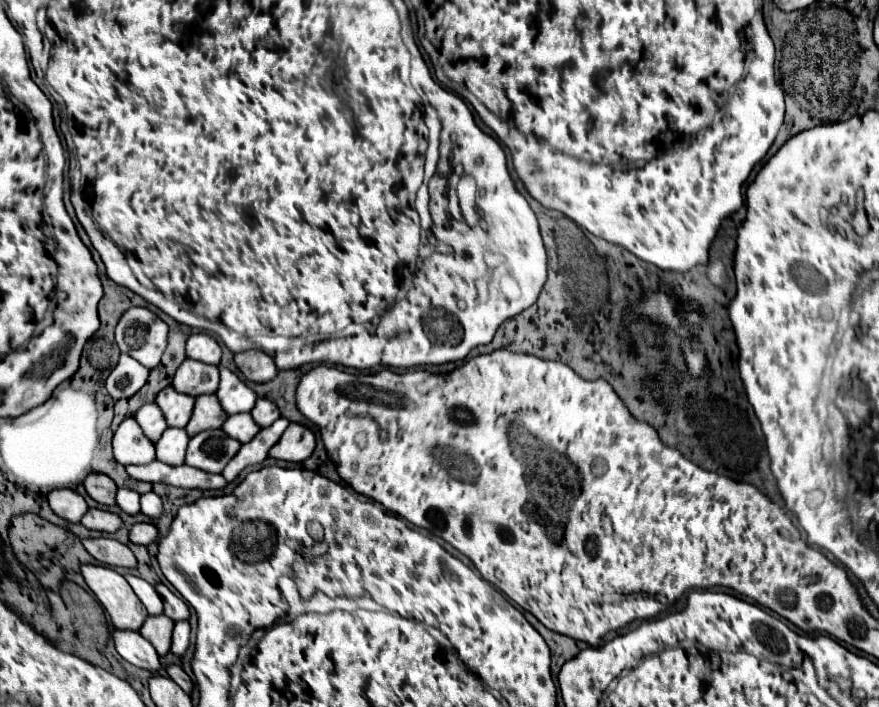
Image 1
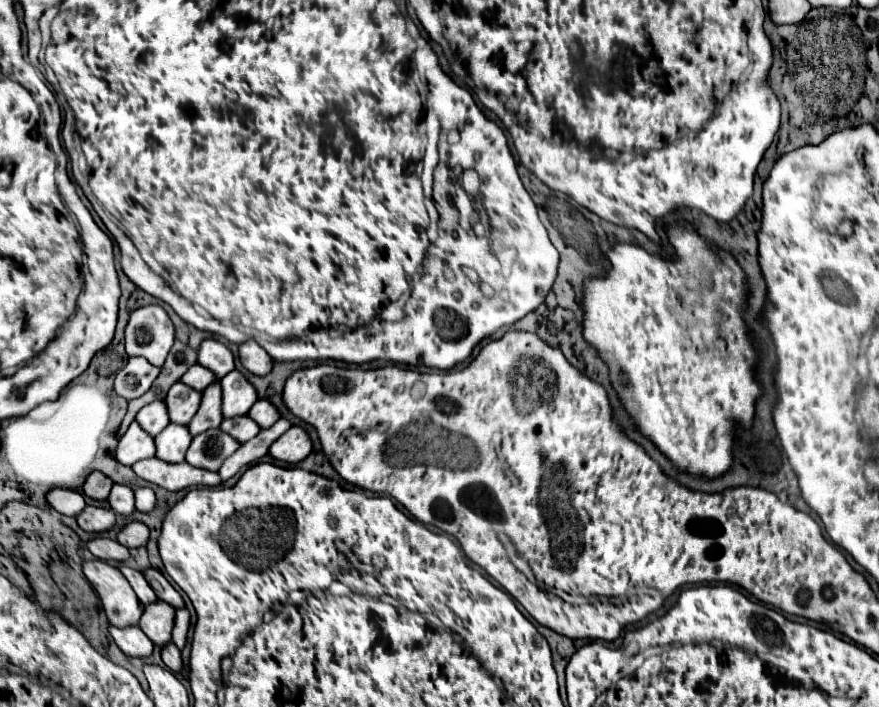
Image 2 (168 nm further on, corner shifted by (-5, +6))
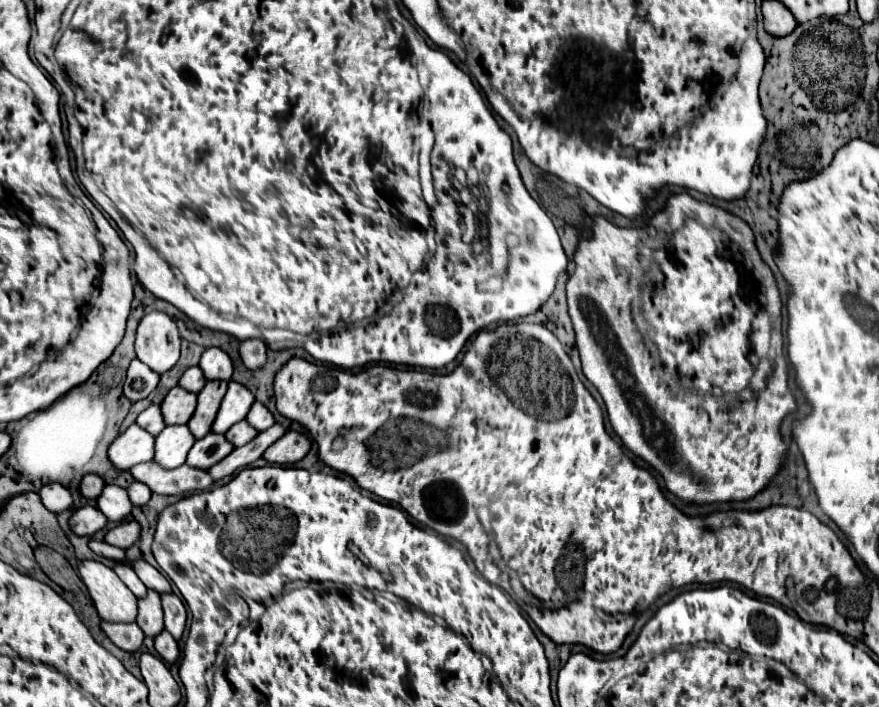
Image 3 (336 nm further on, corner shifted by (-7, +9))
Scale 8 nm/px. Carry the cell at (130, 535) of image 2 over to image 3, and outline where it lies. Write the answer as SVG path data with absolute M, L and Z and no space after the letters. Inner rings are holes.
M124 521L104 535L106 543L110 543L114 547L120 547L120 549L128 549L138 539L140 539L140 525L136 521Z

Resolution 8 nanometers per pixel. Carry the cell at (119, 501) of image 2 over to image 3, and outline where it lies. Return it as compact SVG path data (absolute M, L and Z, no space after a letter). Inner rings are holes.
M106 485L96 501L98 501L98 509L112 523L120 523L122 519L126 519L132 509L132 503L128 499L126 489L116 487L116 485Z

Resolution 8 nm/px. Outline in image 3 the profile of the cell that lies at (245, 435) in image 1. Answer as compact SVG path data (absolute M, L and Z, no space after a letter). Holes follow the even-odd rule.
M240 421L236 425L232 425L226 433L226 439L234 445L234 447L242 447L248 441L252 441L258 435L258 431L254 427L250 427L246 421Z

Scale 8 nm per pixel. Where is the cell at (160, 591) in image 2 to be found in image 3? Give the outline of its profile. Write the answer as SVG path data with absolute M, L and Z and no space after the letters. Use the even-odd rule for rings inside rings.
M144 559L132 561L130 567L136 571L136 575L140 577L140 581L142 581L148 589L154 589L154 591L158 591L158 593L172 593L172 587L170 587L168 579L166 579L156 567L152 567L150 563L146 563Z

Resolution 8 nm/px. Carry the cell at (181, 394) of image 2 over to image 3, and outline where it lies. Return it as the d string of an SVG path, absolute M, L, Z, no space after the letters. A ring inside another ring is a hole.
M174 387L162 401L162 415L166 425L186 425L196 409L196 395Z

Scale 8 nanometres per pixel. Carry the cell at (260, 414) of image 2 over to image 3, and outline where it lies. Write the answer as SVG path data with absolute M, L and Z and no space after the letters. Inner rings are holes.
M254 401L254 405L250 407L250 411L248 411L248 415L246 415L246 421L248 421L256 431L264 431L264 429L268 429L268 427L274 425L272 413L270 413L262 403L258 403L258 401Z

